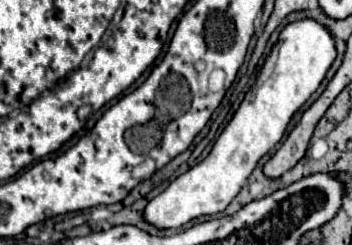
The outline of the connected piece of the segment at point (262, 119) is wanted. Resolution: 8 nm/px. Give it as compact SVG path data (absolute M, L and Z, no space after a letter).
M301 19L285 25L279 33L273 73L265 81L257 81L253 85L209 155L199 165L179 175L163 193L147 203L143 219L157 229L179 229L191 219L223 213L247 183L257 161L281 141L295 111L317 91L335 57L335 39L319 21Z

